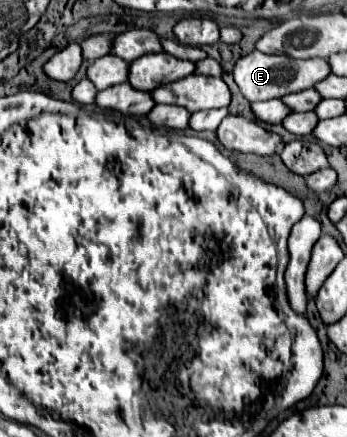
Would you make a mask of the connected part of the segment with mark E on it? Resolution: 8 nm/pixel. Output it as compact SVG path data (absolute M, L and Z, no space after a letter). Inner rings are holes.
M259 50L249 52L247 56L239 58L233 68L233 80L239 86L239 92L249 100L271 100L271 98L283 98L285 94L299 92L305 88L313 88L315 82L329 76L329 64L323 58L307 58L307 60L293 60L283 54L261 54Z

